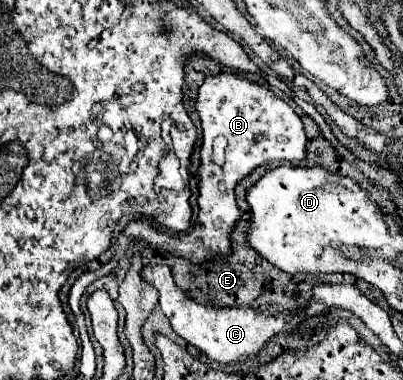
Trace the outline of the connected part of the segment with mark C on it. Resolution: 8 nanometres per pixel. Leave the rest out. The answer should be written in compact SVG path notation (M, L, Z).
M166 265L158 267L144 267L142 269L144 281L148 281L154 289L160 293L160 309L170 319L172 329L186 339L190 345L194 345L198 351L206 353L212 361L218 363L244 363L246 357L258 357L260 351L266 347L270 339L280 335L286 325L286 315L264 315L262 311L250 309L250 307L208 307L192 301L182 293L172 279L172 273Z

